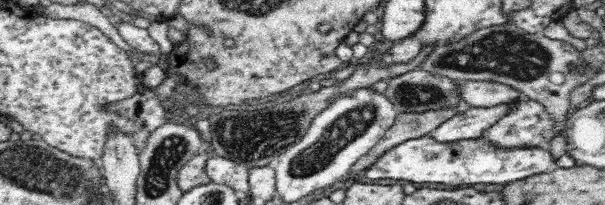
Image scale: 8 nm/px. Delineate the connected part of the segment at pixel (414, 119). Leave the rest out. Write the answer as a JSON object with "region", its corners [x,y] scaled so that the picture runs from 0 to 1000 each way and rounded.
{"region":[[[767,507],[757,527],[736,527],[736,537],[658,551],[653,605],[636,644],[633,673],[593,771],[592,790],[580,820],[577,849],[570,854],[560,883],[587,878],[593,844],[610,829],[628,761],[633,761],[636,741],[646,732],[651,712],[681,673],[709,659],[726,605],[732,605],[732,595],[742,585],[749,561],[764,546],[772,522]]]}

